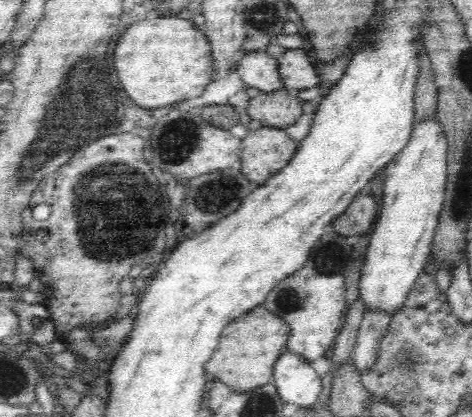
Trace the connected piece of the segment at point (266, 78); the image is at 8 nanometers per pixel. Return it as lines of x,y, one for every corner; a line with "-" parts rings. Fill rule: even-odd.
265,51
247,52
238,61
236,72
247,87
255,87
263,93
275,92
283,87
278,61

